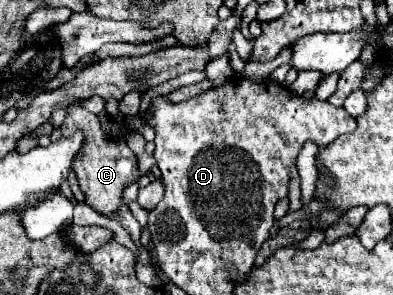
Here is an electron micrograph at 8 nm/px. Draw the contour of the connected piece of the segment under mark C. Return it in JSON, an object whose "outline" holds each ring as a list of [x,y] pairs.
{"outline":[[[80,102],[66,108],[68,116],[62,124],[62,136],[72,136],[76,130],[84,132],[84,146],[74,158],[74,172],[80,188],[86,194],[86,204],[104,216],[112,216],[122,206],[122,190],[138,180],[138,160],[126,142],[112,142],[104,136],[96,114],[82,108]]]}

